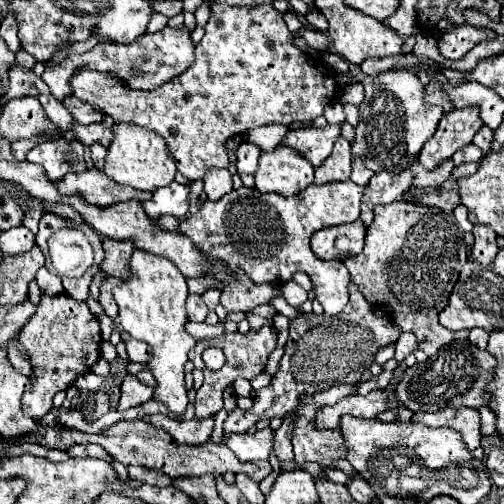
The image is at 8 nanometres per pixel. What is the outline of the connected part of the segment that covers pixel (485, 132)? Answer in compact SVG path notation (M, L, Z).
M480 127L480 131L474 135L472 143L478 145L482 149L482 153L488 153L492 144L492 131L488 127Z

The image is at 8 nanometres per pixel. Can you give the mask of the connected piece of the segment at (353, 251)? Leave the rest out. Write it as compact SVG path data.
M354 221L348 225L324 227L312 235L312 251L320 259L348 259L358 255L364 247L366 227L362 221Z

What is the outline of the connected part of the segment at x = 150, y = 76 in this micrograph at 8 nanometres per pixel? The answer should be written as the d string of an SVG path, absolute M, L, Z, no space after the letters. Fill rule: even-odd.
M164 27L158 33L144 33L140 39L136 39L136 43L128 43L128 47L120 47L116 43L98 43L88 53L70 55L70 59L66 59L62 65L54 69L46 69L42 79L50 87L56 99L64 99L66 95L72 95L70 77L82 65L86 65L88 69L108 71L124 79L134 89L154 89L158 85L164 85L172 77L184 73L192 63L194 63L194 43L192 43L190 31L186 27L180 27L180 29Z

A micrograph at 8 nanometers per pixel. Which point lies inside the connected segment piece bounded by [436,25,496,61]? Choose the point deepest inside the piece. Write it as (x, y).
(454, 44)

